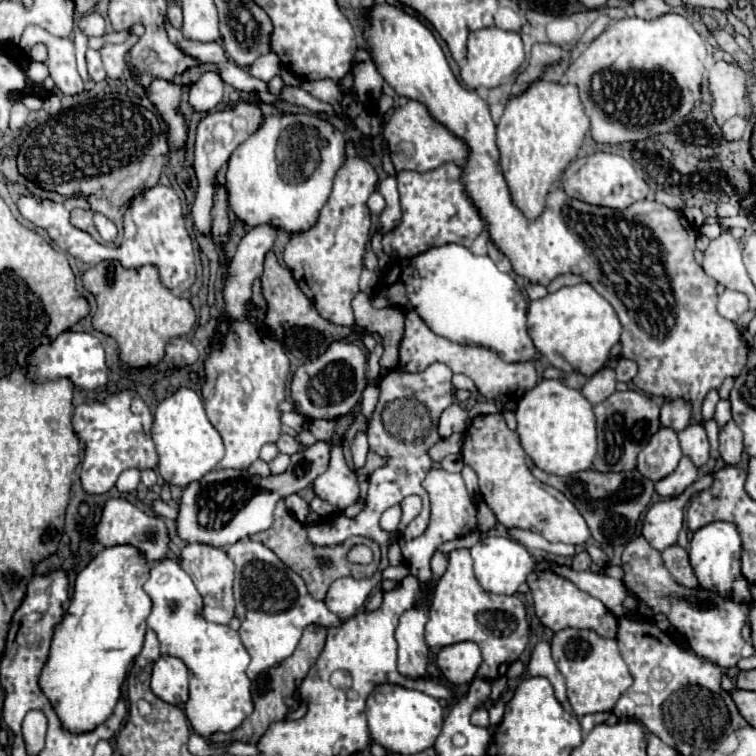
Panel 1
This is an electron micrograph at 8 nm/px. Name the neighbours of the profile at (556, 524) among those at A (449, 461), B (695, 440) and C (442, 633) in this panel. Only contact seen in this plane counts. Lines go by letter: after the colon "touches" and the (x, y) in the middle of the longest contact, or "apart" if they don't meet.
A: touches (462, 458)
B: apart
C: apart

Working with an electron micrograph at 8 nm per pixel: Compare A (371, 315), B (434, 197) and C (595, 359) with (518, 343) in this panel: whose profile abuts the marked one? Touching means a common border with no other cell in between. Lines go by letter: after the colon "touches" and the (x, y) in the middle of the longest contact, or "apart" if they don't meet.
A: touches (397, 307)
B: touches (429, 247)
C: touches (530, 335)

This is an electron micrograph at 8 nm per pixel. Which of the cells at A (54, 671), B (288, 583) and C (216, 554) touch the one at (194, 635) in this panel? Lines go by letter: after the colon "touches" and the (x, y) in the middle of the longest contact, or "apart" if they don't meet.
A: touches (148, 596)
B: touches (248, 655)
C: touches (200, 596)

